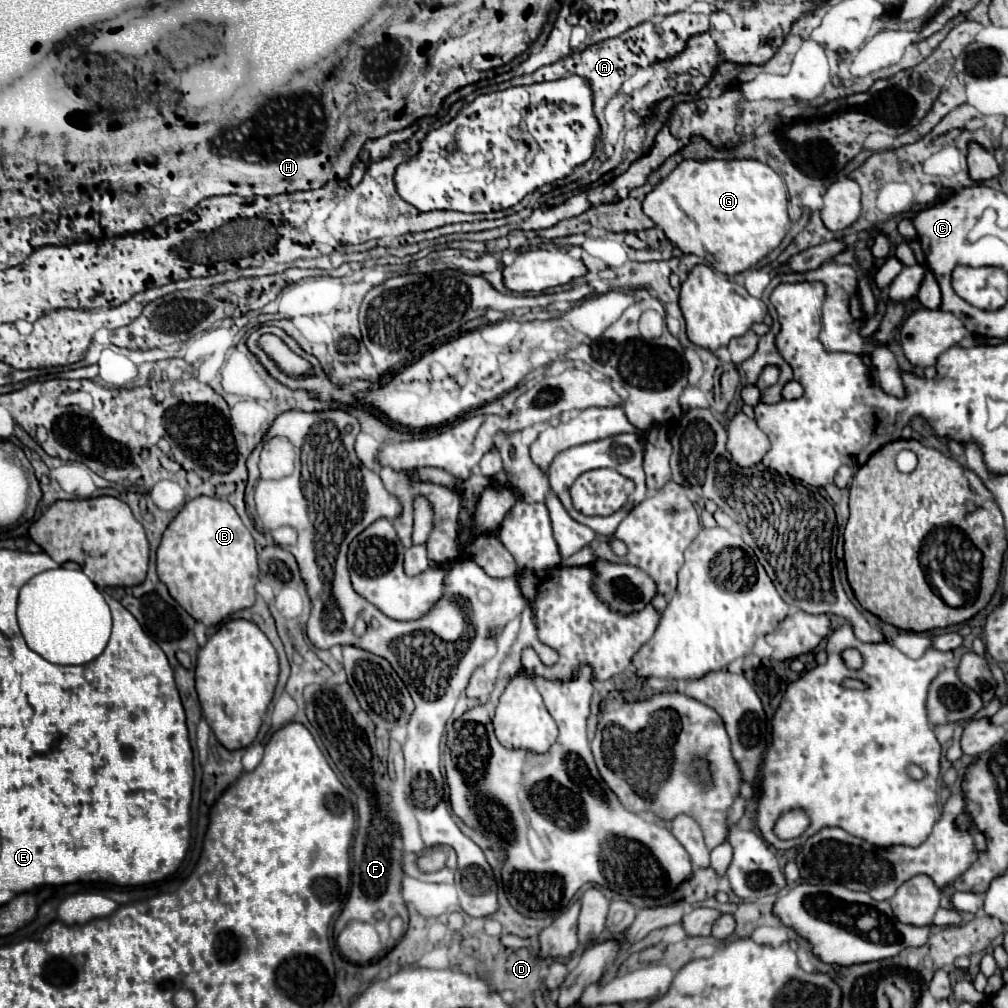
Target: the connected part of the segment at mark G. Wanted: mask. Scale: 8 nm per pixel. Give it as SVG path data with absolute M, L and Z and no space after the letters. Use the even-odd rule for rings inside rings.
M752 158L682 160L664 180L660 180L652 188L652 192L646 194L646 198L642 200L642 210L684 254L696 254L708 260L710 268L726 276L734 276L758 264L782 242L790 224L788 190L784 180L768 164L762 164Z

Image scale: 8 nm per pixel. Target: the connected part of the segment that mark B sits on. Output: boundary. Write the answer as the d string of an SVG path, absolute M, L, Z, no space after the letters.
M220 498L188 500L162 534L156 570L170 596L204 626L216 626L232 612L254 604L258 560L254 540L234 506Z

